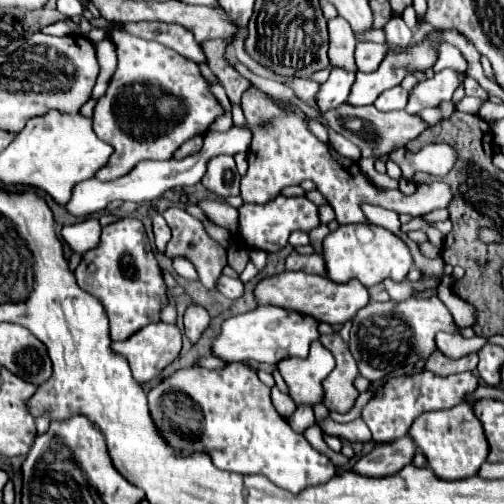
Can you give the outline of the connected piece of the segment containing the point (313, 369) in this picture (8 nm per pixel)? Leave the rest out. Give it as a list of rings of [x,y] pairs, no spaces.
[[[314,341],[306,359],[284,359],[276,367],[284,377],[288,395],[294,403],[314,407],[324,399],[322,381],[336,367],[336,359],[320,341]]]

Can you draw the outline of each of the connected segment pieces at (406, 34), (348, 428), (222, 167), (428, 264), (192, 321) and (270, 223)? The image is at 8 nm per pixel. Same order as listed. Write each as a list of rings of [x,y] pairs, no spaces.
[[[400,17],[390,19],[384,25],[384,31],[386,31],[388,45],[408,45],[412,41],[412,31],[406,27],[406,23]]]
[[[324,419],[324,421],[318,421],[318,427],[330,435],[340,435],[348,441],[360,441],[360,443],[372,441],[372,433],[362,419],[356,419],[352,423],[340,423],[340,425],[332,423],[332,419]]]
[[[218,155],[208,163],[202,185],[218,197],[240,195],[240,175],[232,155]]]
[[[405,239],[411,255],[413,257],[414,265],[422,272],[437,276],[438,278],[442,278],[444,275],[443,268],[444,268],[444,260],[442,257],[438,257],[436,259],[428,259],[424,257],[418,245],[410,239]]]
[[[190,305],[188,311],[186,311],[184,321],[186,321],[184,333],[186,333],[186,337],[190,339],[190,343],[194,345],[194,343],[200,339],[200,335],[208,329],[208,325],[210,325],[210,315],[208,315],[208,311],[202,309],[200,305]]]
[[[278,195],[270,203],[264,203],[264,205],[244,203],[242,207],[238,207],[240,243],[248,245],[252,249],[262,249],[266,253],[280,251],[288,243],[288,237],[290,237],[292,231],[306,231],[308,233],[308,231],[312,231],[318,225],[320,225],[318,209],[306,197],[284,197],[284,195]]]

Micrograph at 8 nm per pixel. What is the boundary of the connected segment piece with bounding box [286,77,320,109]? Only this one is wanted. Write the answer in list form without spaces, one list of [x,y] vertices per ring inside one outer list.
[[[294,77],[294,79],[288,81],[286,85],[296,93],[298,99],[302,99],[302,101],[308,103],[310,107],[318,109],[318,105],[316,105],[316,93],[320,91],[320,83],[312,81],[312,79],[300,79],[300,77]]]

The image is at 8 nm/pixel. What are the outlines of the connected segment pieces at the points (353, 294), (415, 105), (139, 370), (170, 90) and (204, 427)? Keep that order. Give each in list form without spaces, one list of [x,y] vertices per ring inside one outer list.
[[[284,271],[280,275],[272,275],[260,281],[256,287],[256,297],[260,303],[272,303],[278,307],[296,309],[330,325],[342,325],[350,321],[370,301],[370,293],[368,289],[364,289],[364,285],[360,285],[360,281],[348,281],[348,285],[332,285],[328,277],[292,273],[292,271]]]
[[[442,69],[436,72],[432,79],[426,79],[414,87],[406,111],[414,115],[426,107],[436,107],[440,101],[450,101],[452,93],[460,85],[464,85],[464,77],[466,77],[464,73],[454,69]]]
[[[150,323],[144,329],[136,331],[132,337],[124,339],[124,341],[114,341],[112,343],[114,351],[120,351],[128,361],[130,361],[130,369],[134,373],[134,379],[144,385],[150,383],[152,379],[156,379],[180,353],[182,349],[182,333],[176,325],[168,325],[168,323]]]
[[[116,31],[110,39],[116,45],[118,71],[108,91],[98,99],[92,117],[94,133],[114,147],[114,155],[96,173],[100,181],[126,175],[142,159],[170,159],[184,141],[208,131],[210,123],[222,113],[220,103],[208,91],[208,81],[194,61],[156,41],[146,41],[130,33]]]
[[[246,363],[228,365],[222,371],[210,371],[204,367],[180,369],[166,381],[150,389],[148,405],[156,425],[168,441],[190,451],[206,451],[212,457],[212,463],[220,469],[230,469],[240,475],[266,475],[270,481],[290,493],[300,493],[302,489],[320,485],[322,481],[328,481],[332,475],[336,475],[336,467],[332,465],[332,461],[312,449],[306,437],[292,431],[288,421],[278,415],[270,401],[270,387],[266,387],[258,379],[256,371],[250,369]]]

